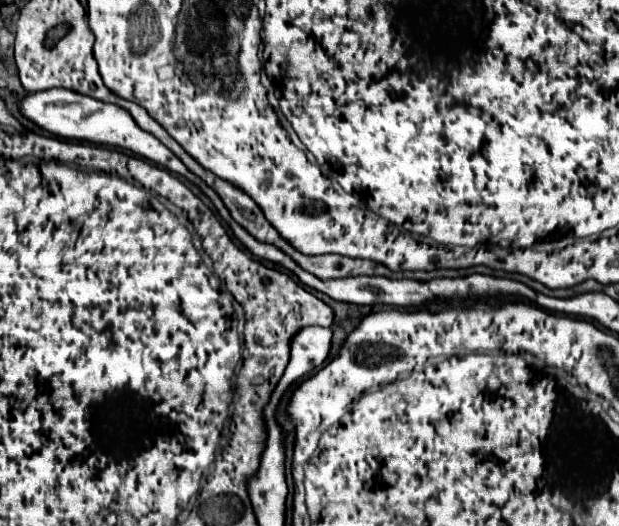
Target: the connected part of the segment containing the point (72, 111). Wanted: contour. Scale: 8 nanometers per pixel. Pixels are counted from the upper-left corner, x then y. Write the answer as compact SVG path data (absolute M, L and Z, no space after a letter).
M51 88L51 90L41 90L35 94L29 94L25 100L21 100L21 112L29 120L33 120L37 126L49 130L51 134L67 140L85 140L93 144L105 144L105 146L117 146L123 150L131 150L137 156L143 156L163 168L169 168L171 172L177 172L185 176L187 180L207 186L201 178L191 174L191 170L185 168L179 158L167 150L153 134L147 134L145 130L139 130L137 122L123 110L121 106L111 106L109 102L99 102L97 98L87 98L85 94L75 94L73 90L63 90L63 88Z

